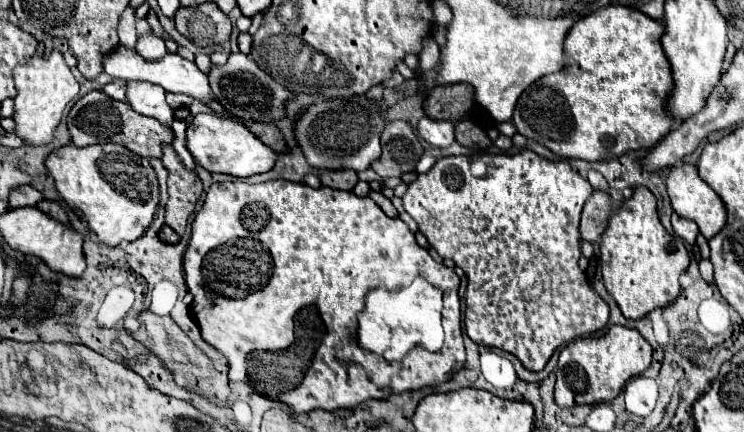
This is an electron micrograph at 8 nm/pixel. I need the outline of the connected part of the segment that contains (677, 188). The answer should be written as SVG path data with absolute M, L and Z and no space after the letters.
M678 165L678 167L672 167L668 177L666 177L666 187L668 187L668 197L670 197L670 203L672 203L672 209L694 221L700 229L700 233L706 237L706 239L712 239L724 225L726 225L726 207L724 207L724 201L714 193L714 189L710 185L706 185L706 181L702 181L698 177L698 171L694 165Z

